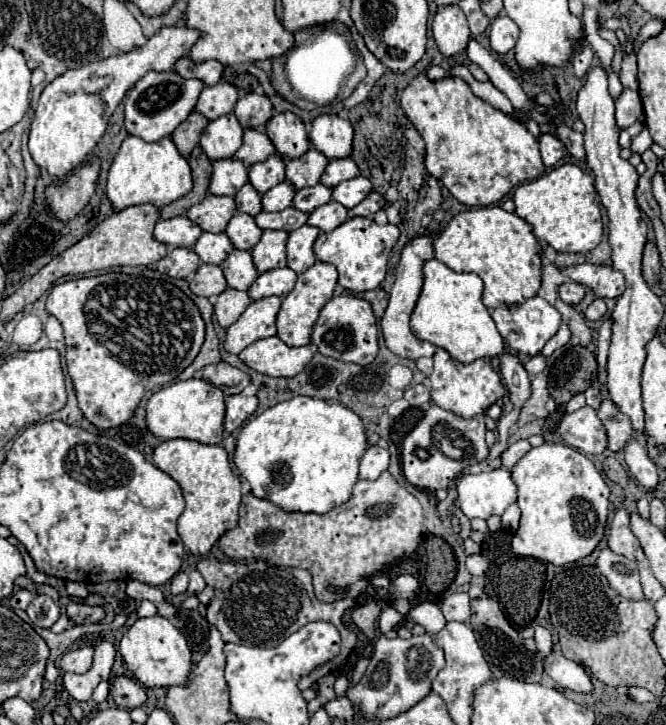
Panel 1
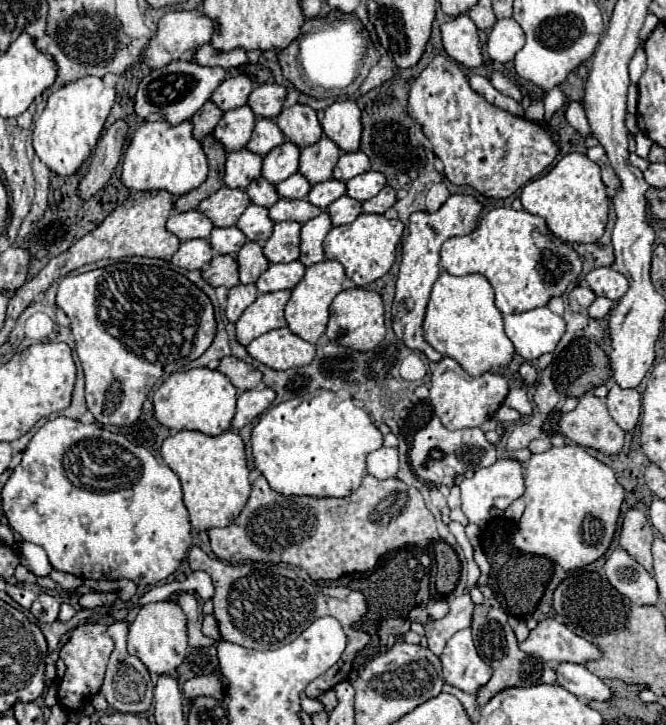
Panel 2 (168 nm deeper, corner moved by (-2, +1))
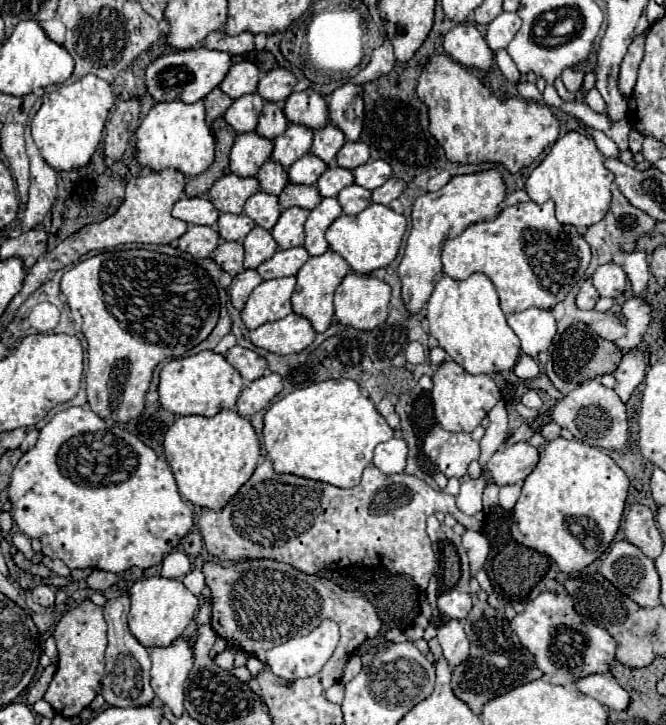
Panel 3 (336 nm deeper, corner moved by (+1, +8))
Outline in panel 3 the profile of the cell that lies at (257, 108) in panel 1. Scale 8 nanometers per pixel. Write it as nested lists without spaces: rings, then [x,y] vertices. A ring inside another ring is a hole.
[[[274,68],[270,72],[266,72],[260,82],[258,82],[258,94],[264,100],[272,100],[272,102],[282,102],[290,96],[292,88],[296,84],[296,76],[292,70],[288,68]]]

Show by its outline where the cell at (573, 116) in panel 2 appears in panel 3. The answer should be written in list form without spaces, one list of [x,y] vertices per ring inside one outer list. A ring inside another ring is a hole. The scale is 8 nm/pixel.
[[[586,128],[586,132],[590,134],[590,136],[594,136],[594,140],[596,140],[596,146],[598,146],[598,150],[606,156],[606,158],[620,158],[620,150],[618,150],[618,146],[606,136],[606,134],[602,134],[602,132],[596,132],[596,130],[592,130],[592,128]]]

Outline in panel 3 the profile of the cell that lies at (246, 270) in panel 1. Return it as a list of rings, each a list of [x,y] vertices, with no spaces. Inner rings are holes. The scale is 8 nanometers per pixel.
[[[256,226],[244,238],[244,250],[246,250],[244,268],[258,268],[262,262],[266,262],[276,252],[276,248],[278,248],[278,244],[274,242],[272,234],[266,228]]]

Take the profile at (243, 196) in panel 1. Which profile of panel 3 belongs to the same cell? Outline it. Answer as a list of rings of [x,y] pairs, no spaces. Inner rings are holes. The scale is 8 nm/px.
[[[268,160],[260,172],[256,174],[256,178],[260,180],[260,188],[268,194],[280,194],[280,190],[286,188],[288,184],[288,172],[286,168],[280,164],[280,162],[274,162],[274,160]]]

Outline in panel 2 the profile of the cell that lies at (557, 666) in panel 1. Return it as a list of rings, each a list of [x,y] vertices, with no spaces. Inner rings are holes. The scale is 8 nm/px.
[[[557,663],[555,673],[557,673],[557,683],[565,687],[569,693],[577,695],[579,699],[607,701],[611,697],[611,689],[583,665]]]

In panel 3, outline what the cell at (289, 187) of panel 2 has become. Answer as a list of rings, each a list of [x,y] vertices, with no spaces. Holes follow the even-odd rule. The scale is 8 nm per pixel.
[[[306,154],[288,168],[288,180],[292,184],[316,184],[316,180],[328,170],[328,164],[314,154]]]

